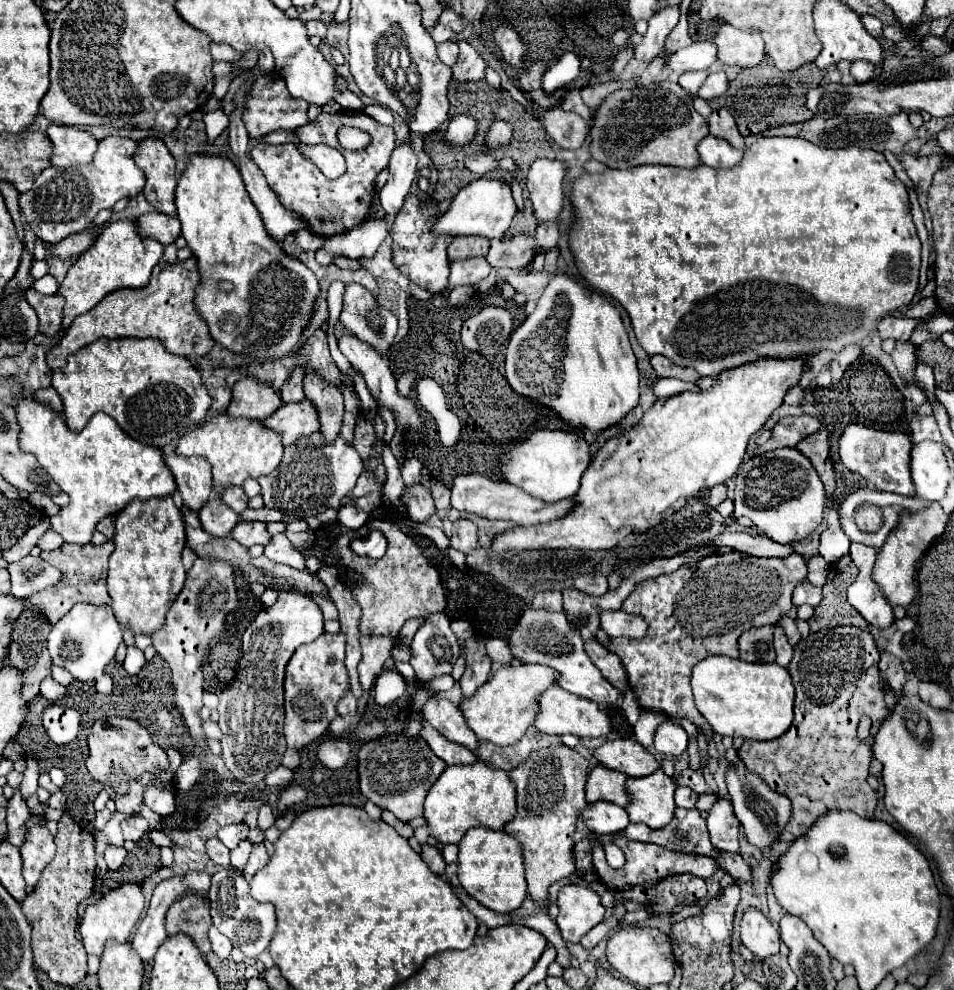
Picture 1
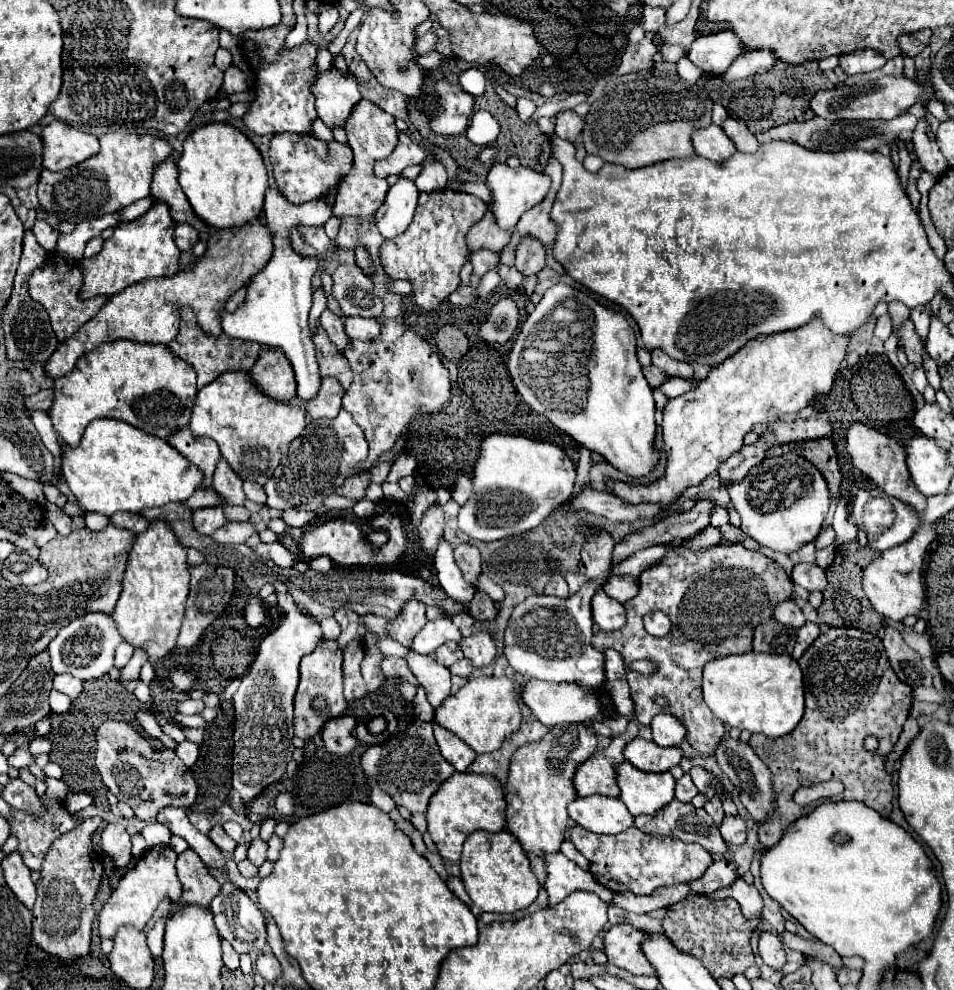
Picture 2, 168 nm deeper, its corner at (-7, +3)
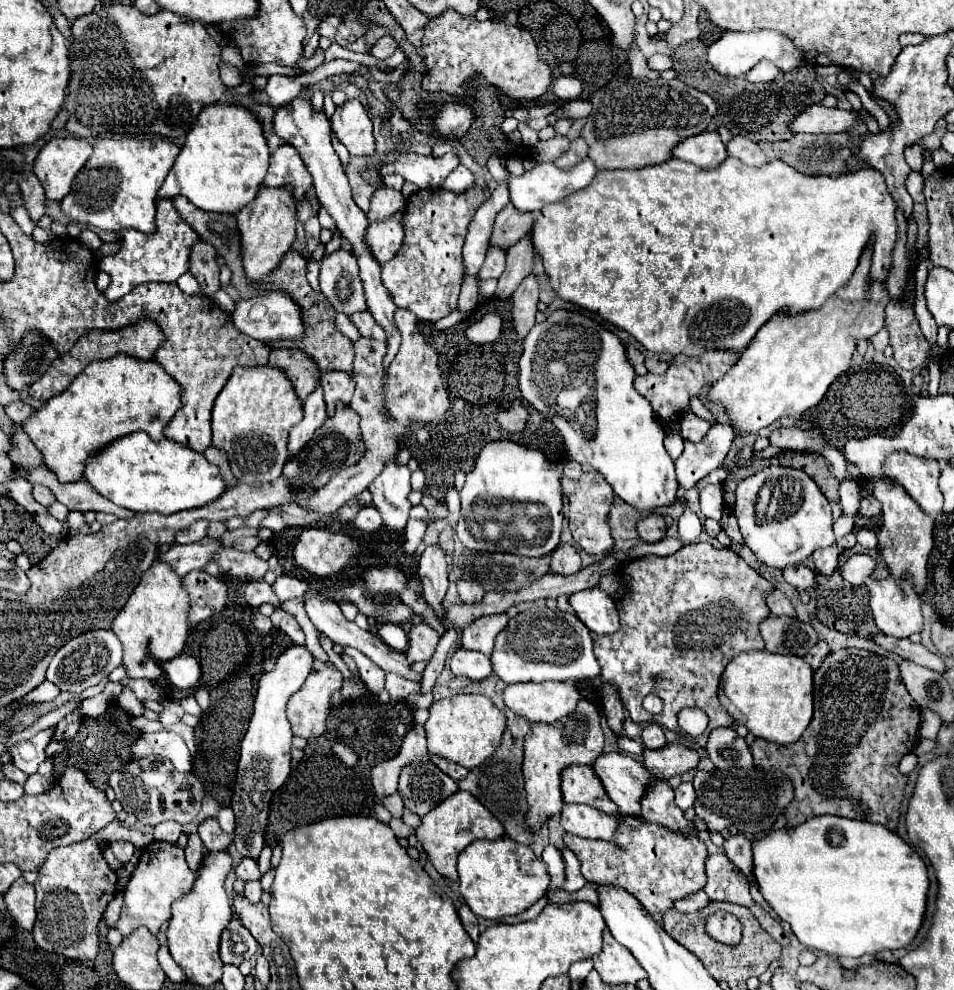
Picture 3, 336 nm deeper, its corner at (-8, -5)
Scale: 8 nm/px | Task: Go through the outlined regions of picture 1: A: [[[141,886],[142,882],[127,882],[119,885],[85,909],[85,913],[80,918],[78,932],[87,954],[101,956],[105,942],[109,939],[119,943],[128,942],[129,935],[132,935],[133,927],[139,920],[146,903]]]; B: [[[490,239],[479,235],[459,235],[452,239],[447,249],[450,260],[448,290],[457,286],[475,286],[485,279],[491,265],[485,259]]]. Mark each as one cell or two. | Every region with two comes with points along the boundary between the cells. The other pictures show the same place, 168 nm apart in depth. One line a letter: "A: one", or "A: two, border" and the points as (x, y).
A: one
B: two, border (484, 256), (458, 258), (450, 262)

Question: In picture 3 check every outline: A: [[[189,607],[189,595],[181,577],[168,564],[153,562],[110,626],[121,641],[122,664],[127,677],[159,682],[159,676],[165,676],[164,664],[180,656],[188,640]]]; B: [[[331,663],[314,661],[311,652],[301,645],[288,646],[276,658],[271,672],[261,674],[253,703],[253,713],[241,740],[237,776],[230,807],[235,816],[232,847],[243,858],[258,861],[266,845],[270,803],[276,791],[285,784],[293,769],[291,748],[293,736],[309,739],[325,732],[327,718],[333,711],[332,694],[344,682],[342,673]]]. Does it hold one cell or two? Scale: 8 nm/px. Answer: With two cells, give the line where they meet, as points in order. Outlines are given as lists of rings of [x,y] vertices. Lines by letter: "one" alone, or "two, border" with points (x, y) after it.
A: one
B: two, border (314, 661), (307, 677), (285, 704), (285, 714), (291, 732), (294, 735)

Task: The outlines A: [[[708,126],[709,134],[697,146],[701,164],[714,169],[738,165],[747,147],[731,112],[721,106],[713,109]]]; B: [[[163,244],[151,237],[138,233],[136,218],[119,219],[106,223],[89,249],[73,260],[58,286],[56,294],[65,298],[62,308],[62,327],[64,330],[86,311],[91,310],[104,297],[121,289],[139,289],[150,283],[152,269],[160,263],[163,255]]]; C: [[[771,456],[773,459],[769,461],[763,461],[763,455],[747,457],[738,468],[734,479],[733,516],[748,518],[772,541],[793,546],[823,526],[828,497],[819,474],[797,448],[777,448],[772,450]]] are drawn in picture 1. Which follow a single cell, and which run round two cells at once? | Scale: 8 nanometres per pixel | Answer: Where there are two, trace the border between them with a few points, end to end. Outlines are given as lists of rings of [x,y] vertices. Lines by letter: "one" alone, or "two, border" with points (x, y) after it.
A: two, border (709, 134), (724, 138), (736, 148), (744, 151)
B: one
C: one

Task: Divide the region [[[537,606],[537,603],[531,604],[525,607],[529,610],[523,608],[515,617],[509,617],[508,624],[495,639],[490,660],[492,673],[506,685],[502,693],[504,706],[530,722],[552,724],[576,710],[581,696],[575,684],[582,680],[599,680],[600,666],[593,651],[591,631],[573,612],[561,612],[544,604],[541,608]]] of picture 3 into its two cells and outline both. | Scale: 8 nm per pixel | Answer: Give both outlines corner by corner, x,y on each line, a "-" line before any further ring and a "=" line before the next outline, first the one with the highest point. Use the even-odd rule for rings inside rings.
531,604
519,611
515,617
509,617
508,624
496,637
493,652
490,653
492,662
492,673
498,679
503,680
505,685
518,682
546,682
559,681
568,683
578,683
578,681
597,681
600,677
600,666
593,651
593,639
591,631
586,628
581,620
572,612
551,609
547,605
=
559,681
508,684
502,695
504,706
518,716
547,724
571,715
581,699
574,683

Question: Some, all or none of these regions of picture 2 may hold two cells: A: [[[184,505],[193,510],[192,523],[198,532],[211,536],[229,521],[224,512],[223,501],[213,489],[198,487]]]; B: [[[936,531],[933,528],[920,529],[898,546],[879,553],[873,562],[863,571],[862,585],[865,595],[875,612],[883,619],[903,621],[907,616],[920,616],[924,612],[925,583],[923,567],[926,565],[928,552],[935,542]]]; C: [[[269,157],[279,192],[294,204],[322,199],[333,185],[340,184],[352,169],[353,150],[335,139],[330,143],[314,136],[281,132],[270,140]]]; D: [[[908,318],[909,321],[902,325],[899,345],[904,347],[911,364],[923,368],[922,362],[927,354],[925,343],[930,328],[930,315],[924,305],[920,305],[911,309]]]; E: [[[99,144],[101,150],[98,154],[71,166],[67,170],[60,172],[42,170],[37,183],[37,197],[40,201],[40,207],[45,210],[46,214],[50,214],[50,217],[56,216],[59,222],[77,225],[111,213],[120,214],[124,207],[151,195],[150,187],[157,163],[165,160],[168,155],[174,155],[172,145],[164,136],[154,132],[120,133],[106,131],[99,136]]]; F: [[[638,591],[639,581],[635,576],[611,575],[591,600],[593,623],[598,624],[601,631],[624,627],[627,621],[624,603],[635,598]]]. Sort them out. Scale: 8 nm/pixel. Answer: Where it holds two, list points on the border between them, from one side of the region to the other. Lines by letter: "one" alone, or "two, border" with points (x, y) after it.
A: two, border (221, 506), (219, 504), (209, 505), (198, 507), (193, 511)
B: one
C: one
D: two, border (909, 321), (914, 326), (917, 335), (921, 339), (921, 343), (925, 347)
E: one
F: two, border (603, 589), (613, 599), (623, 603)

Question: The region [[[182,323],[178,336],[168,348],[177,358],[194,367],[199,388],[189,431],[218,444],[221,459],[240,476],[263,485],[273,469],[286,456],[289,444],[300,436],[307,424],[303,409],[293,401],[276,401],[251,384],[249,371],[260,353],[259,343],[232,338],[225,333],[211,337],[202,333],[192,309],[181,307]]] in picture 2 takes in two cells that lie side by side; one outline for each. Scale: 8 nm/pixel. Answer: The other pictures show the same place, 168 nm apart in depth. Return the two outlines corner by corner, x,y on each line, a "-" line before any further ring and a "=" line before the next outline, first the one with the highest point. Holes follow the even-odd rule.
181,307
180,313
182,323
178,336
167,345
173,354
176,354
177,358
185,360
185,362
194,367
199,389
211,384
213,380
216,380
224,372
243,371
249,373
250,369
254,367
257,356
260,353
259,343
232,338
225,333
221,333
217,337
208,336
202,333
200,327
198,327
197,319
192,309
=
229,371
199,389
189,422
189,431
192,431
193,436
214,440
219,446
221,459
229,464
229,468
232,468
242,481
253,480
263,485
272,476
273,469
280,464
280,460
286,456
290,442
300,436
306,424
307,417
304,410
297,407
293,401
270,399
251,384
249,373

